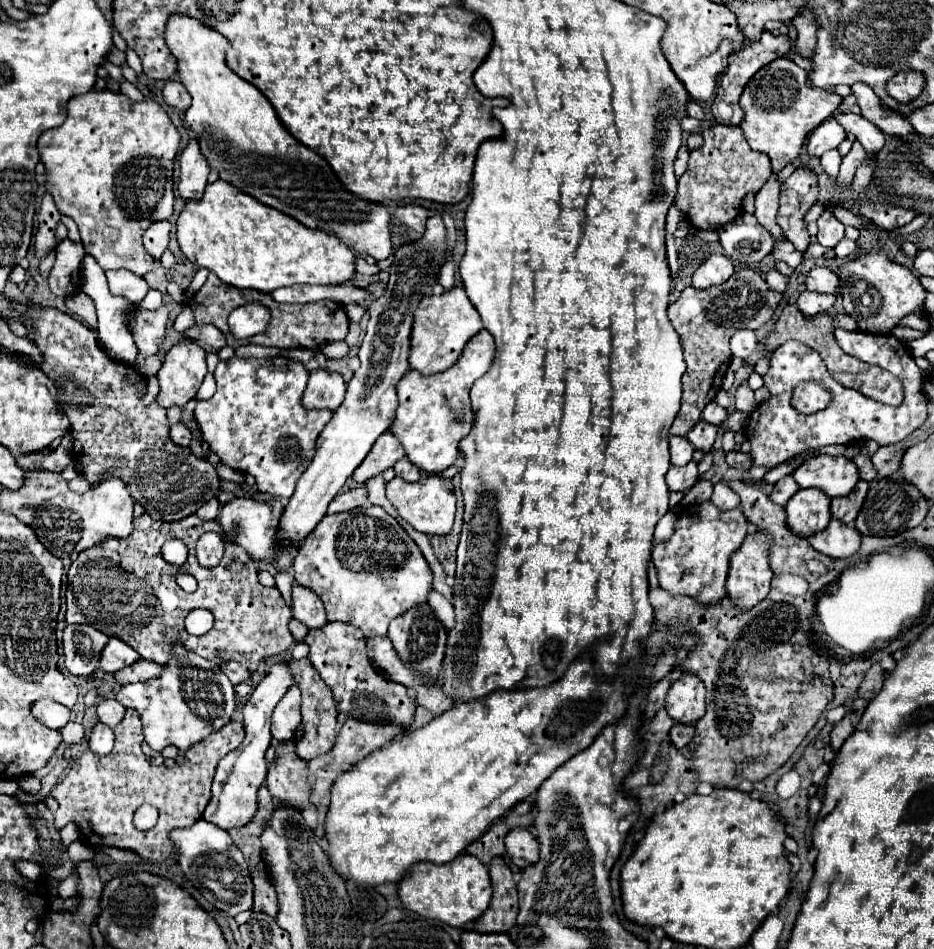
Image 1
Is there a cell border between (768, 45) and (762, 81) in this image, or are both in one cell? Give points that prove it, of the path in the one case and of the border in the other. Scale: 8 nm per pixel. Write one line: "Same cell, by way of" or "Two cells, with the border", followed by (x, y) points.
Two cells, with the border (740, 127), (745, 117), (744, 110), (740, 105), (740, 97), (747, 82), (761, 68), (770, 64), (773, 60), (785, 57)

